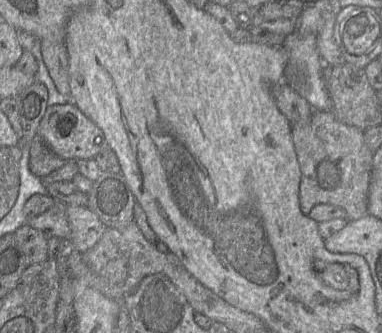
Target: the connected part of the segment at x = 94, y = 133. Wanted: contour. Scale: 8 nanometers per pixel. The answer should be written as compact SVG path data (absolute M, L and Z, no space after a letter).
M73 102L48 106L38 127L40 138L49 149L67 162L95 157L107 146L103 131Z

